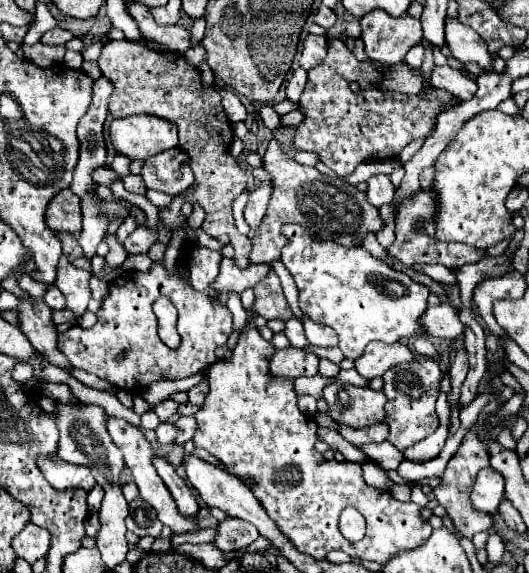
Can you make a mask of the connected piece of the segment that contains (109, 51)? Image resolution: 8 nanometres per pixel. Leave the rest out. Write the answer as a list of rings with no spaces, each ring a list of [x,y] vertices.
[[[112,40],[104,44],[98,66],[102,70],[102,76],[114,82],[114,92],[108,104],[108,110],[114,118],[124,118],[132,114],[154,114],[176,122],[180,136],[178,146],[190,156],[190,166],[196,176],[196,182],[182,194],[188,202],[198,202],[204,208],[206,220],[202,224],[202,230],[208,236],[230,236],[230,244],[236,250],[234,262],[240,268],[246,268],[248,252],[252,246],[248,238],[238,234],[234,226],[232,202],[244,192],[248,178],[246,172],[238,166],[236,158],[228,152],[234,134],[232,124],[228,122],[220,104],[220,96],[212,88],[202,90],[198,68],[190,66],[184,56],[176,52],[156,52],[132,40]]]

